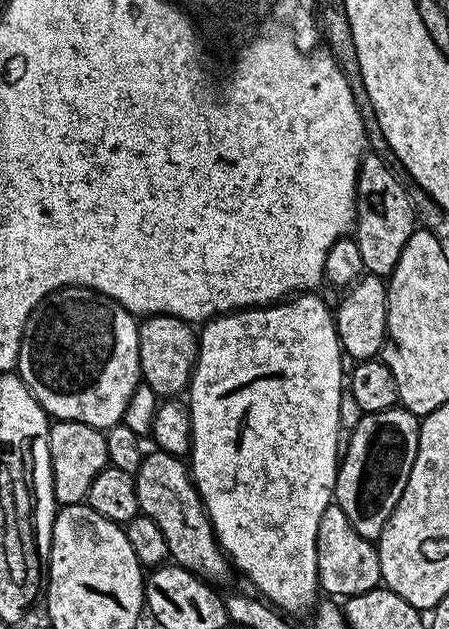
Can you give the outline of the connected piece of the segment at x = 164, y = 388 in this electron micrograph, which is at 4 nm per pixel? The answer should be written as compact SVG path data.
M149 315L139 323L139 374L155 395L182 396L188 390L198 355L196 332L184 319L172 315Z

